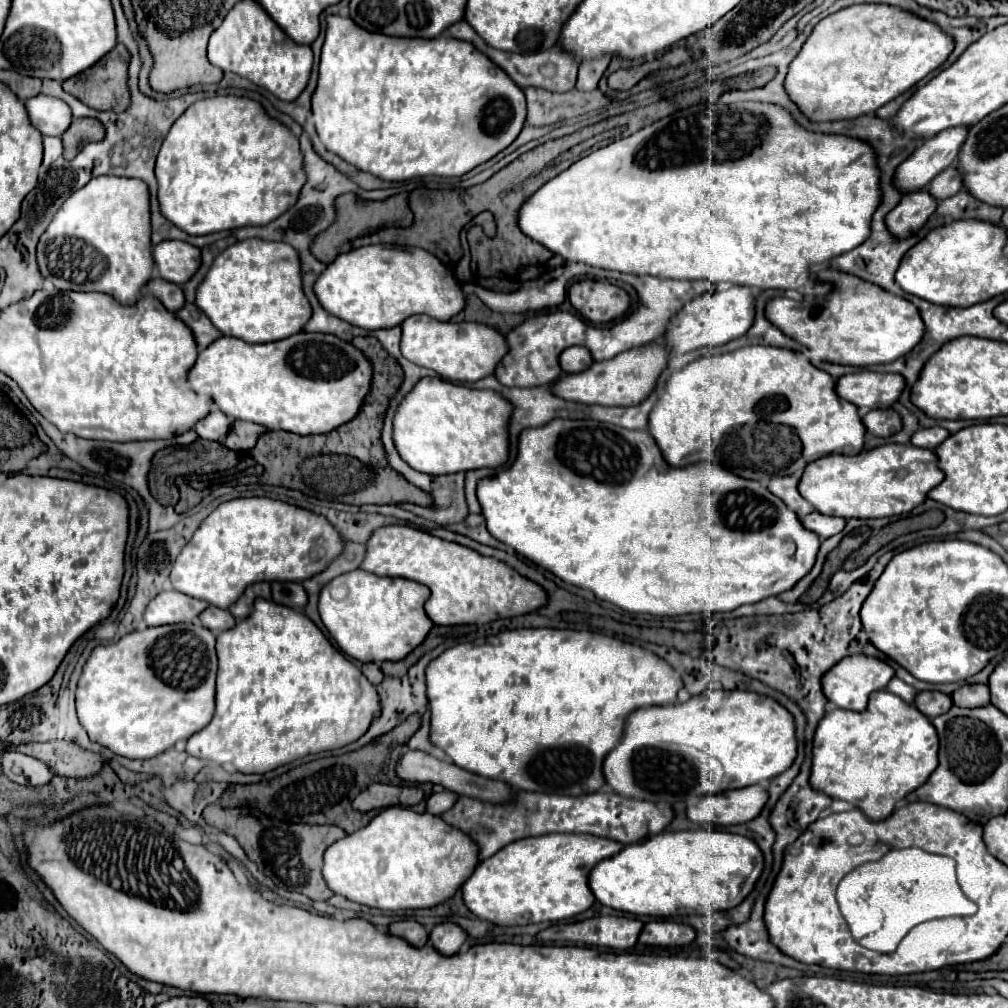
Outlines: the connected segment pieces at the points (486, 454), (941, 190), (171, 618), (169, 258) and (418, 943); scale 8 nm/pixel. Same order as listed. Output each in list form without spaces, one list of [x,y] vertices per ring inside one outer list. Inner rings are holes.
[[[424,377],[400,403],[394,417],[394,443],[402,459],[416,471],[428,475],[448,475],[458,471],[472,471],[480,467],[500,467],[508,461],[508,431],[506,423],[510,421],[510,403],[502,399],[496,391],[468,389],[464,385],[454,385],[440,377]]]
[[[954,167],[942,171],[932,183],[930,183],[930,193],[942,201],[946,197],[952,197],[956,195],[960,189],[962,189],[962,175],[958,175],[958,171],[954,171]]]
[[[162,591],[158,593],[144,613],[148,625],[170,625],[196,619],[208,607],[206,601],[188,597],[180,591]]]
[[[162,241],[154,247],[154,261],[162,279],[184,285],[202,263],[200,249],[186,241]]]
[[[406,919],[406,921],[396,921],[390,925],[390,933],[404,937],[408,943],[412,943],[414,947],[424,947],[428,943],[428,933],[424,929],[424,925],[420,925],[414,919]]]

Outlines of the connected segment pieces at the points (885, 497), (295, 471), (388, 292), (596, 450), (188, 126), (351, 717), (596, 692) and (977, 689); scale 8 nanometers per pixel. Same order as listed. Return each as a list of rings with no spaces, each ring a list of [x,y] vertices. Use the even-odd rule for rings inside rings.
[[[890,443],[858,455],[830,455],[810,463],[804,469],[798,491],[816,511],[844,519],[892,517],[908,513],[924,503],[928,491],[944,479],[938,467],[938,455],[932,449],[914,447],[910,443]]]
[[[356,337],[352,341],[358,349],[362,349],[368,359],[374,363],[374,379],[372,391],[364,401],[362,411],[346,425],[338,427],[328,435],[294,435],[286,431],[268,431],[264,433],[250,455],[264,467],[262,481],[270,485],[282,485],[290,489],[298,489],[306,495],[314,495],[318,499],[340,501],[350,505],[392,505],[392,503],[414,503],[422,507],[430,507],[432,495],[408,483],[398,471],[394,471],[386,463],[386,453],[382,451],[382,419],[390,405],[390,399],[398,391],[400,363],[380,347],[374,337]]]
[[[368,245],[368,247],[352,249],[344,255],[338,255],[338,259],[330,263],[328,269],[318,277],[314,291],[318,301],[328,313],[356,327],[364,327],[368,331],[402,325],[404,319],[418,313],[426,313],[438,321],[448,321],[454,315],[458,315],[466,305],[460,281],[456,281],[456,277],[446,269],[446,265],[442,265],[438,257],[434,257],[424,249],[406,251],[396,245]]]
[[[552,419],[550,423],[524,429],[520,435],[520,453],[516,461],[494,477],[486,477],[478,483],[478,501],[482,505],[482,515],[486,517],[488,531],[502,543],[516,549],[526,559],[536,565],[552,571],[562,581],[590,589],[598,599],[618,605],[632,613],[648,613],[648,615],[686,615],[686,613],[720,613],[734,611],[746,603],[758,603],[766,597],[780,595],[792,589],[804,575],[810,573],[816,561],[816,553],[820,549],[820,537],[802,527],[800,519],[778,499],[772,495],[762,483],[742,479],[716,463],[694,463],[690,467],[672,467],[662,457],[654,437],[646,431],[630,431],[612,423],[600,421],[570,421],[570,419]]]
[[[218,95],[192,103],[172,125],[158,153],[156,179],[162,215],[190,235],[208,235],[278,219],[298,201],[306,171],[302,171],[298,137],[286,125],[272,119],[254,99]]]
[[[256,599],[250,617],[218,635],[216,651],[216,713],[206,729],[188,739],[186,751],[192,757],[218,765],[232,763],[240,773],[268,773],[300,757],[340,749],[358,741],[380,711],[376,687],[362,671],[334,649],[326,635],[304,613],[274,601]]]
[[[516,629],[516,631],[502,631],[494,641],[486,645],[474,643],[460,643],[456,647],[446,649],[440,657],[436,657],[426,669],[426,685],[428,685],[428,701],[430,701],[430,741],[440,747],[458,767],[490,777],[500,779],[516,789],[522,791],[536,791],[536,793],[554,793],[554,795],[586,795],[590,791],[598,791],[604,787],[606,779],[602,775],[602,763],[606,755],[620,743],[624,735],[626,717],[650,705],[670,705],[676,701],[676,693],[682,689],[680,675],[656,653],[646,651],[638,645],[620,641],[616,637],[592,633],[592,631],[574,631],[574,629]]]
[[[962,685],[952,693],[954,705],[958,707],[984,707],[990,703],[988,685]]]

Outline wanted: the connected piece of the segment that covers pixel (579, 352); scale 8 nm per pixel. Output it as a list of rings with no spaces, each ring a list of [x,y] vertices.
[[[568,347],[560,355],[560,367],[564,373],[580,373],[586,371],[594,363],[590,351],[586,347]]]

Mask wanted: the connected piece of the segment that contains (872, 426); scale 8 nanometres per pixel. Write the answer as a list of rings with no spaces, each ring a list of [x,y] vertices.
[[[874,409],[862,417],[866,429],[878,437],[890,437],[902,429],[902,417],[894,409]]]

